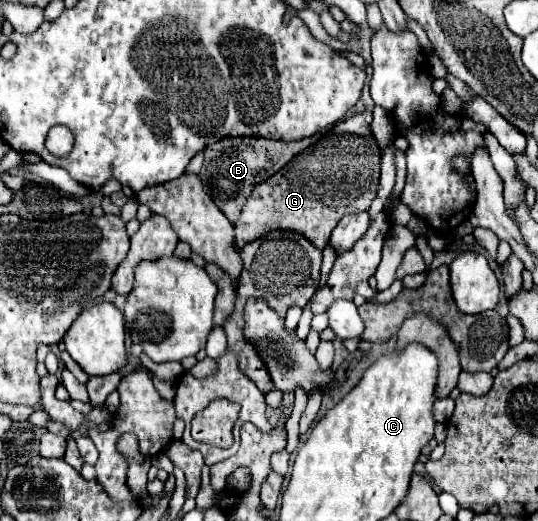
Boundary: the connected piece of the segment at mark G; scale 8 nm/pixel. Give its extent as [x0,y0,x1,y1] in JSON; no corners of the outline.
[234,112,380,250]

